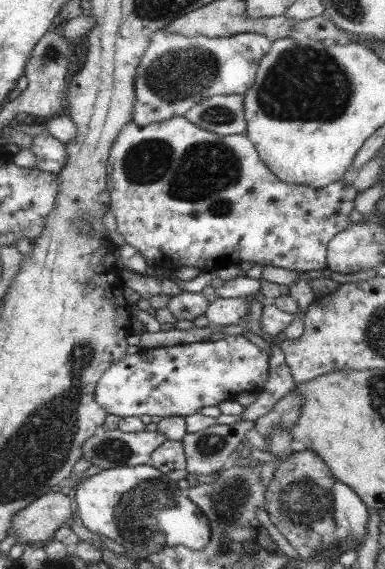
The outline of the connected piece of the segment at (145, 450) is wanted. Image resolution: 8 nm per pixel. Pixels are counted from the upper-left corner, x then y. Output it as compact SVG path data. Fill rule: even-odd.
M121 430L105 431L103 435L88 438L81 447L81 458L98 466L102 470L110 467L148 465L153 452L164 444L168 438L157 431L121 432Z

